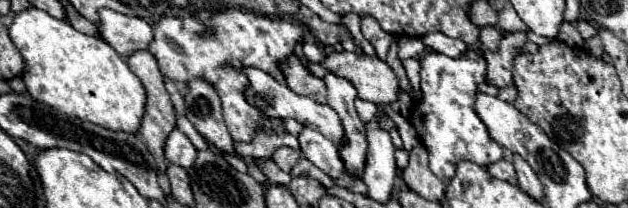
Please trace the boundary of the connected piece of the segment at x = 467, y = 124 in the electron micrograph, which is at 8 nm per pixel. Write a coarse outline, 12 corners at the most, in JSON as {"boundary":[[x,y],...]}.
{"boundary":[[431,52],[411,124],[429,168],[503,158],[473,110],[485,60]]}

